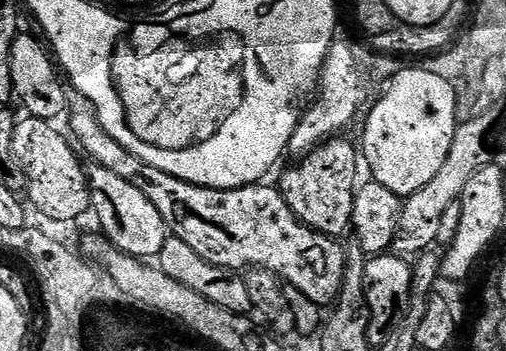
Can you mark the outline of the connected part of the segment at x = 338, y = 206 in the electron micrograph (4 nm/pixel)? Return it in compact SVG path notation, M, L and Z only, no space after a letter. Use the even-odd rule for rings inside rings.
M344 138L325 140L311 152L301 155L293 168L284 172L278 183L278 191L286 205L300 223L321 236L337 238L349 231L352 223L352 198L354 183L352 171L358 164L358 152L344 141Z

